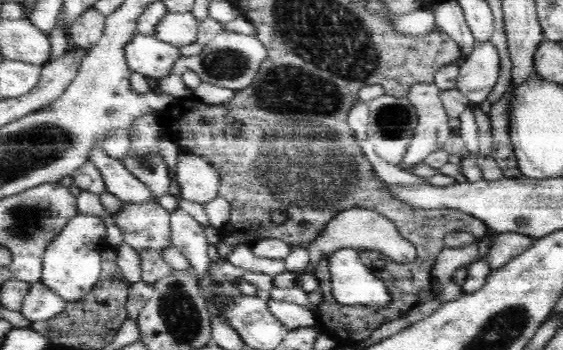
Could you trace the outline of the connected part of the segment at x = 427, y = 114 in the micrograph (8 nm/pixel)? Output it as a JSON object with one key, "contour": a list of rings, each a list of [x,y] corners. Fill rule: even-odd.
{"contour":[[[435,83],[413,84],[408,90],[406,97],[416,107],[418,124],[414,138],[408,141],[407,149],[404,149],[405,155],[400,163],[402,169],[420,164],[431,152],[442,149],[453,132],[440,91]]]}

